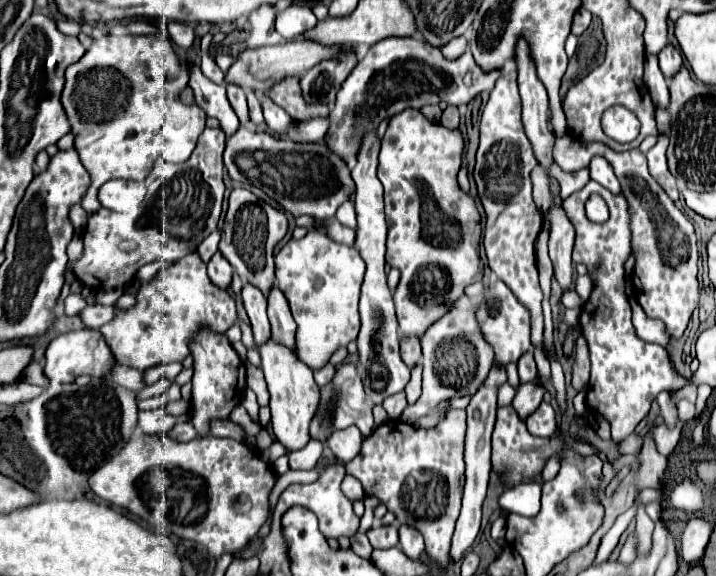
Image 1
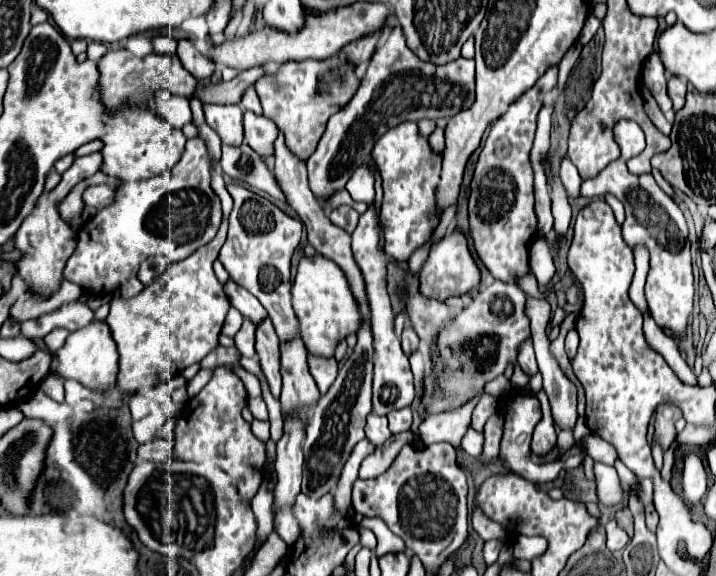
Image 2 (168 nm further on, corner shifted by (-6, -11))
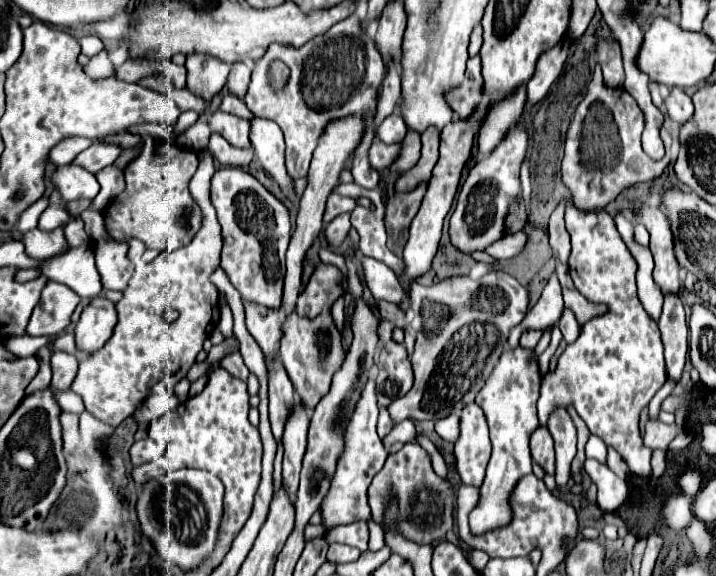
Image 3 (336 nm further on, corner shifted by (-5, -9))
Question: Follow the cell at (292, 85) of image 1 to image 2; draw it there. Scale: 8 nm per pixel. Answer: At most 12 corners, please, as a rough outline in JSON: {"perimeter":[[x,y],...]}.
{"perimeter":[[285,61],[257,79],[263,115],[307,161],[361,77],[351,61]]}

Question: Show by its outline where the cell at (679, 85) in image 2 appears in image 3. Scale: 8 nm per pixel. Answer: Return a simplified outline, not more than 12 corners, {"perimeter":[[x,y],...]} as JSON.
{"perimeter":[[672,87],[666,103],[670,119],[678,125],[694,113],[690,95]]}

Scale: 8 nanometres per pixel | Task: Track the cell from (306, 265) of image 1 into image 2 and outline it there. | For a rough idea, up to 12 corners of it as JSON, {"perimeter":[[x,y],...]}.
{"perimeter":[[299,261],[291,295],[311,353],[333,357],[359,331],[345,273]]}

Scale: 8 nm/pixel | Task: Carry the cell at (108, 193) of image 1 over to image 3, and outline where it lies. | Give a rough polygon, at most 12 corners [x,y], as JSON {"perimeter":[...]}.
{"perimeter":[[76,165],[58,167],[54,185],[64,201],[94,199],[100,185]]}

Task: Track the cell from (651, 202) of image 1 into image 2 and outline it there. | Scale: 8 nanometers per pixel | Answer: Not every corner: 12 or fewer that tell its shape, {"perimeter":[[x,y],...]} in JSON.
{"perimeter":[[613,161],[583,197],[625,205],[623,239],[649,249],[645,297],[681,339],[695,295],[681,209]]}

